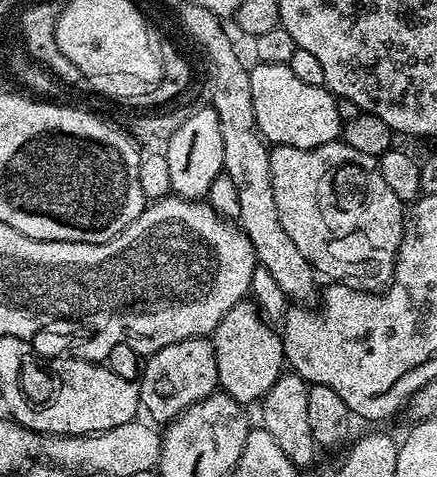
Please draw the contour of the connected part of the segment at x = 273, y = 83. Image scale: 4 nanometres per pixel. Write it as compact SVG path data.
M258 64L255 67L250 70L252 108L256 112L258 131L267 143L311 150L339 141L344 124L340 112L336 112L338 98L325 86L303 84L289 66Z

